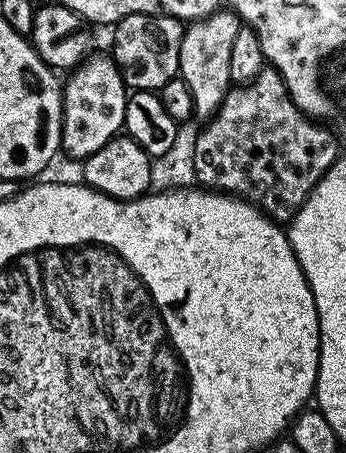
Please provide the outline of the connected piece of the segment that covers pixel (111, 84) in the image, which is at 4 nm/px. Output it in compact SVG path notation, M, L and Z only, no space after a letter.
M111 55L89 57L75 69L63 87L63 134L61 149L77 160L83 160L112 140L124 125L125 102L128 87L121 76L120 68Z

